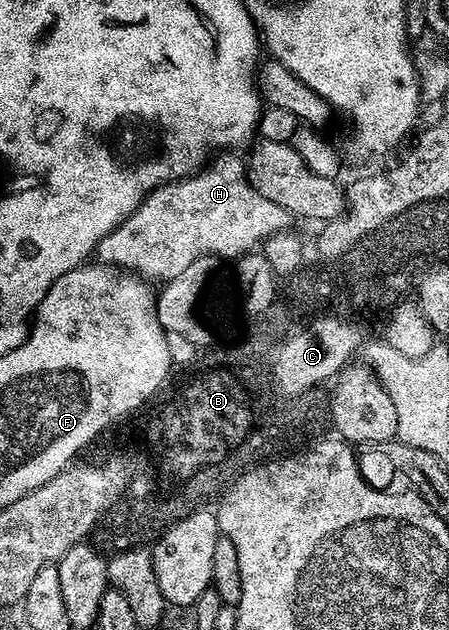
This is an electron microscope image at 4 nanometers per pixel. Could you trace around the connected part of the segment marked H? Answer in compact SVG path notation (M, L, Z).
M216 153L210 159L209 165L194 176L171 182L167 186L158 186L156 190L151 191L116 230L102 238L97 251L98 261L137 274L148 283L166 284L172 282L183 269L193 264L193 260L201 256L214 254L220 260L235 260L254 251L269 236L288 229L287 210L281 208L281 204L267 200L257 188L251 186L244 159L239 159L235 154L238 153Z

